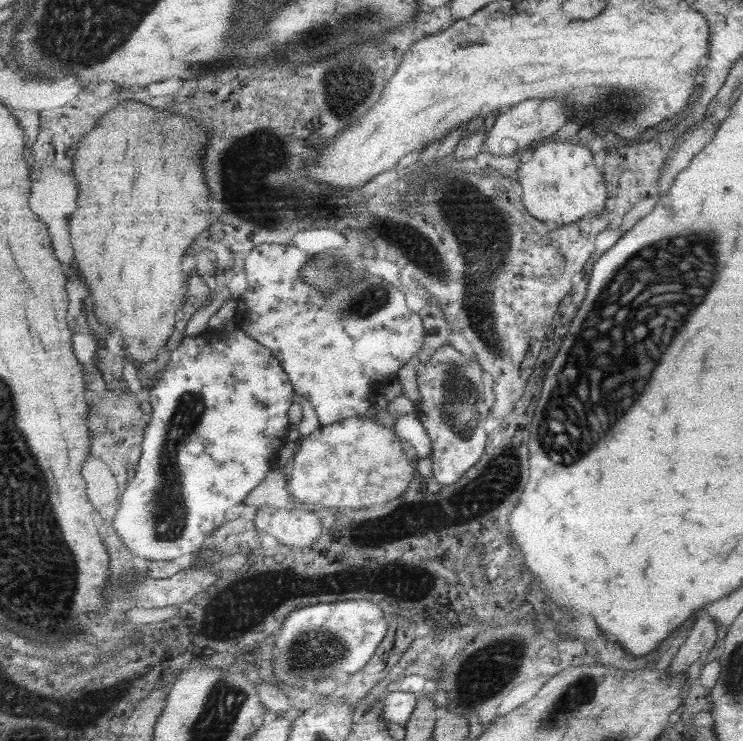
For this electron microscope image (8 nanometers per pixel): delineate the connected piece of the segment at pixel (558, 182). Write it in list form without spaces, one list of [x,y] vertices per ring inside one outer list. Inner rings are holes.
[[[586,136],[569,143],[541,142],[531,152],[532,156],[520,164],[519,182],[523,185],[523,205],[533,217],[555,226],[565,226],[591,219],[604,209],[606,188],[603,188],[597,166],[593,166]]]

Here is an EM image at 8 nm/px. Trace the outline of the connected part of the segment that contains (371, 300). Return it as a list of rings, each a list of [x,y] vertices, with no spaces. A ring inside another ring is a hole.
[[[261,243],[247,254],[244,262],[248,287],[238,299],[234,322],[260,344],[270,348],[282,361],[297,394],[314,406],[321,425],[372,414],[373,384],[397,379],[397,372],[426,346],[425,326],[419,314],[407,306],[405,292],[383,277],[367,272],[363,280],[340,286],[332,294],[304,281],[303,270],[315,256],[295,245]]]

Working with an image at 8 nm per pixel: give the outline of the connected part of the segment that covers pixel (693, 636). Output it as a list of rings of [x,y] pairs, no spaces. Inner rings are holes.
[[[704,608],[695,613],[695,618],[693,626],[689,629],[688,637],[679,646],[677,652],[668,657],[665,672],[675,674],[687,671],[689,665],[699,658],[699,654],[713,647],[715,638],[717,638],[714,620],[704,611]]]

